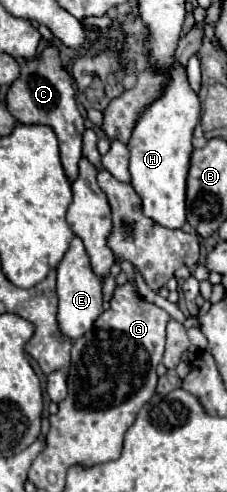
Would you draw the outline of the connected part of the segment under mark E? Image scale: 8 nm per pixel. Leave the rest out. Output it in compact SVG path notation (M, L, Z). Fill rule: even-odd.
M78 237L72 239L70 249L66 251L64 259L58 265L56 287L58 287L58 291L56 291L58 293L58 313L56 313L58 327L64 337L74 341L74 339L82 337L94 325L98 315L104 311L104 307L102 307L102 281L98 275L94 275L94 271L90 267L90 259L84 249L84 243Z

